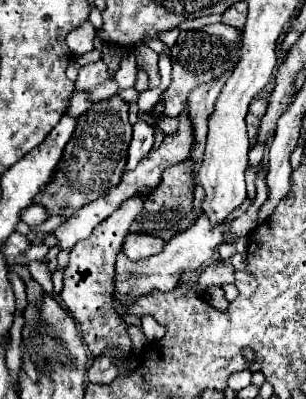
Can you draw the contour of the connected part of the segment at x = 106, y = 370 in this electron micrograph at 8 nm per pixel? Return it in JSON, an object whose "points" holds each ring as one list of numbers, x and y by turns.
{"points":[[105,355,105,359,97,359,97,363,93,363,89,367,89,373,87,373,87,379,91,383,111,383,117,375,113,375,113,363,109,363,109,355]]}

